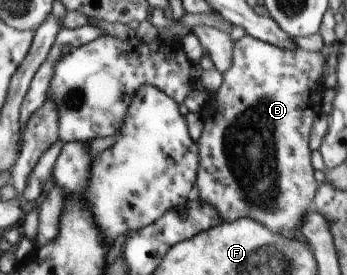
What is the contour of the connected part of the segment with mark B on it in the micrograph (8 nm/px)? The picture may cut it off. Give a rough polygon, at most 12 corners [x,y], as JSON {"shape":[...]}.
{"shape":[[248,33],[199,110],[195,197],[283,236],[318,188],[322,56]]}

